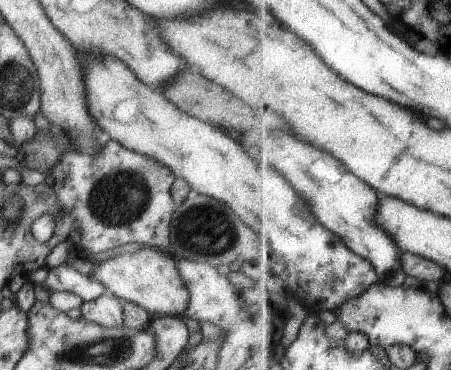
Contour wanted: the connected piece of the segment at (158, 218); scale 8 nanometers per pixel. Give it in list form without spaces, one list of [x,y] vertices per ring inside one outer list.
[[[111,139],[93,156],[73,150],[61,154],[57,162],[46,173],[45,182],[59,198],[64,212],[71,214],[77,220],[80,232],[75,237],[76,249],[85,257],[86,250],[99,254],[99,252],[107,252],[129,244],[129,242],[169,253],[169,248],[171,248],[170,224],[176,207],[176,202],[171,196],[171,186],[175,179],[173,172],[157,160],[133,152]]]

